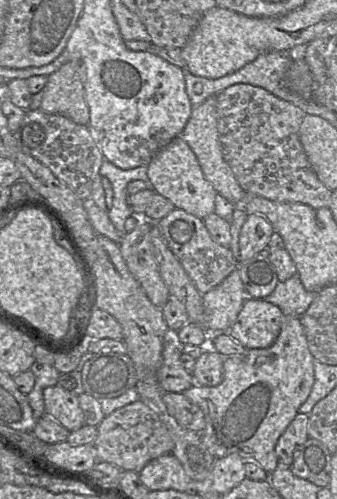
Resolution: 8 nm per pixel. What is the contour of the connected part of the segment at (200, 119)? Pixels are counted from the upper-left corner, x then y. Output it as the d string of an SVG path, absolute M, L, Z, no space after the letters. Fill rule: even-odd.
M217 95L209 96L201 104L193 107L192 114L180 136L196 155L205 178L217 193L223 195L231 203L240 205L248 193L239 185L223 157L217 129Z

